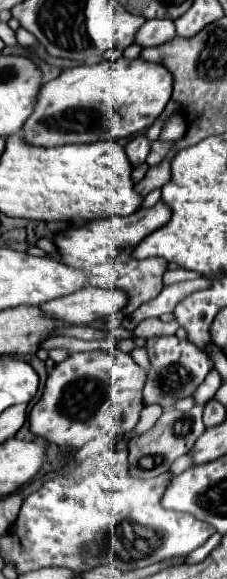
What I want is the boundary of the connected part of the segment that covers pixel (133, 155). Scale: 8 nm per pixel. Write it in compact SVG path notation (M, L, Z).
M138 135L132 141L128 141L128 145L124 149L134 167L138 167L140 163L146 161L146 155L150 153L150 145L152 145L152 141L146 135Z

